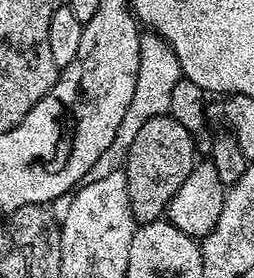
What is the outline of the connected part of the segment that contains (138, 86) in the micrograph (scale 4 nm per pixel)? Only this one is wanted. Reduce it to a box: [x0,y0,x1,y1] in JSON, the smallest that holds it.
[88,35,182,181]

